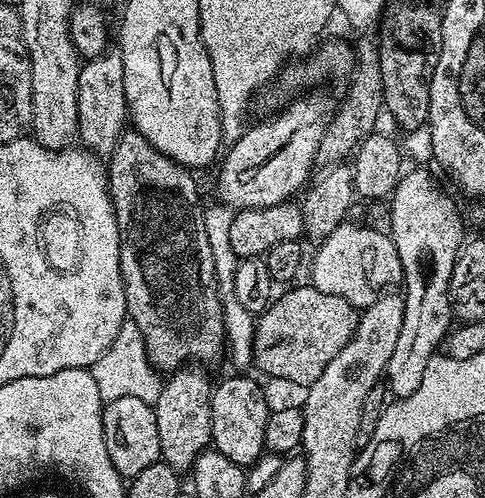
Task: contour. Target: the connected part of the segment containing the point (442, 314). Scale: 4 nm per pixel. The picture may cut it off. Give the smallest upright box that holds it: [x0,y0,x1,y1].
[384,167,467,399]

